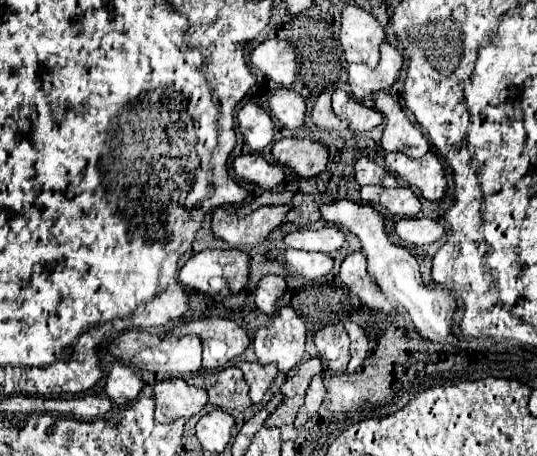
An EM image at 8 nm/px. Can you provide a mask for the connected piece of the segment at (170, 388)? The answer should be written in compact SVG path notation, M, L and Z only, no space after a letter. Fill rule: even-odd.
M169 380L155 384L155 420L175 422L177 418L191 418L207 404L203 388L189 386L185 380Z

